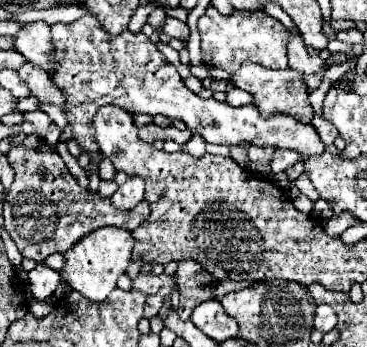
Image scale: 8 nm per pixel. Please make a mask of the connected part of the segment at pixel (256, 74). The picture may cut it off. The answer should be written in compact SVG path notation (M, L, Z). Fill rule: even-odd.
M243 61L243 65L235 73L231 73L229 79L235 87L253 95L253 105L259 109L259 113L263 117L273 117L277 113L283 113L283 115L291 115L303 123L309 123L313 119L313 107L309 103L307 85L303 83L303 75L295 73L293 69L273 71L273 69L267 69L263 65L251 63L251 61Z

